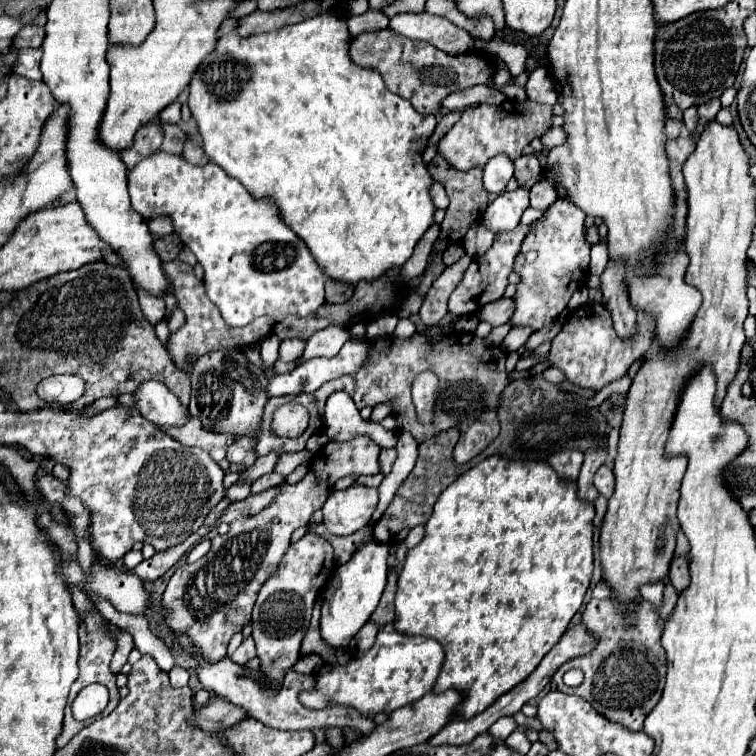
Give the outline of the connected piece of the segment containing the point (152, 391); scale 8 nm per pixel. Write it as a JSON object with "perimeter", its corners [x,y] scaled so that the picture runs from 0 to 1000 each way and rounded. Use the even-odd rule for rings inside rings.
{"perimeter":[[[190,504],[175,522],[188,552],[198,554],[212,567],[241,562],[249,552],[249,541],[241,538],[235,525],[212,504]]]}

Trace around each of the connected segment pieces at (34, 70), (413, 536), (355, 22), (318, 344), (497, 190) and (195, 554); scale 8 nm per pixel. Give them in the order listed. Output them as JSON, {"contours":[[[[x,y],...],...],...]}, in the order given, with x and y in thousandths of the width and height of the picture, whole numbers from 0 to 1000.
{"contours":[[[[26,65],[26,67],[21,67],[21,86],[16,89],[16,94],[34,102],[34,104],[53,107],[56,97],[53,97],[50,65]]],[[[556,694],[556,697],[548,697],[548,700],[542,700],[542,705],[540,705],[540,710],[534,713],[534,721],[540,724],[540,726],[545,726],[548,721],[553,721],[556,716],[561,713],[561,694]]],[[[484,15],[479,20],[471,22],[460,22],[460,38],[463,44],[471,49],[476,44],[487,44],[487,41],[505,41],[515,34],[516,25],[505,17],[505,15]]],[[[444,430],[423,435],[406,450],[401,471],[394,474],[392,480],[397,483],[397,480],[417,472],[442,472],[450,464],[450,459],[466,448],[484,450],[485,446],[484,442],[481,446],[464,444],[459,433],[444,433]]],[[[669,205],[651,208],[640,221],[640,250],[651,258],[661,258],[669,242],[680,231],[680,216],[669,210]]],[[[275,713],[265,716],[265,718],[262,718],[262,721],[257,721],[257,724],[254,724],[254,729],[246,734],[246,745],[257,745],[257,742],[267,739],[267,737],[275,731],[275,726],[278,726],[278,716],[275,716]]]]}

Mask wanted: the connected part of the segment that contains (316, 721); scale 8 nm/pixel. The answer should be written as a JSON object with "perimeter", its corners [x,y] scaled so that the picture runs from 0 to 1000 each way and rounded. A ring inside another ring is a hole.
{"perimeter":[[[225,835],[222,845],[217,845],[217,848],[230,861],[230,866],[246,866],[249,872],[259,874],[259,896],[262,896],[262,901],[267,903],[267,909],[272,914],[278,914],[278,917],[283,917],[288,922],[296,922],[299,927],[304,927],[310,933],[323,935],[331,948],[347,954],[354,962],[373,964],[373,967],[399,967],[399,964],[407,964],[407,967],[415,967],[415,964],[434,967],[439,962],[450,962],[450,964],[460,962],[460,964],[476,967],[479,972],[487,972],[495,964],[495,954],[492,951],[479,948],[479,946],[474,946],[474,940],[468,940],[463,935],[455,935],[455,933],[437,933],[437,935],[423,938],[423,940],[402,935],[394,927],[394,917],[399,911],[413,911],[413,906],[415,906],[415,896],[413,893],[397,893],[397,890],[384,885],[376,893],[373,914],[368,914],[368,919],[352,919],[352,914],[347,914],[347,898],[341,898],[341,893],[347,893],[344,885],[328,885],[328,882],[315,880],[315,877],[310,877],[304,872],[291,872],[288,877],[267,874],[267,866],[251,851],[251,843],[241,840],[241,837],[228,837]]]}

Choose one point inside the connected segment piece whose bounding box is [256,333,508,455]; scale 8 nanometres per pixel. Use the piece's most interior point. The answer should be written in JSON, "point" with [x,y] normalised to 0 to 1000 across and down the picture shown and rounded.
{"point":[622,496]}

